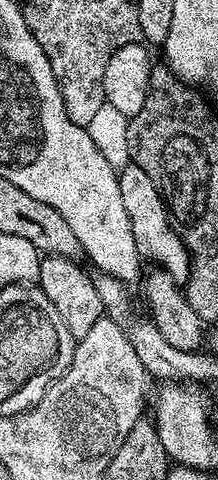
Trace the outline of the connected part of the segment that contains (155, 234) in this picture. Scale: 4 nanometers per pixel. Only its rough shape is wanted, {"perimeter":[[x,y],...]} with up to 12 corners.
{"perimeter":[[132,162],[117,181],[139,254],[177,285],[189,252],[160,190]]}

